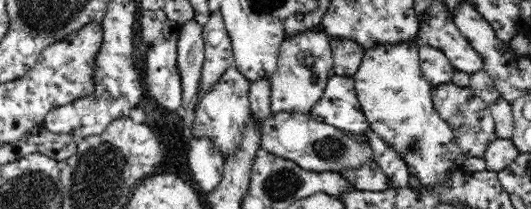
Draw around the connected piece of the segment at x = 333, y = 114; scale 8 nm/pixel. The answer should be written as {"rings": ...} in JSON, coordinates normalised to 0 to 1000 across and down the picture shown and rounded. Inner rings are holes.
{"rings":[[[627,354],[608,459],[593,493],[586,555],[599,584],[661,646],[689,646],[697,617],[667,407],[667,368]]]}

